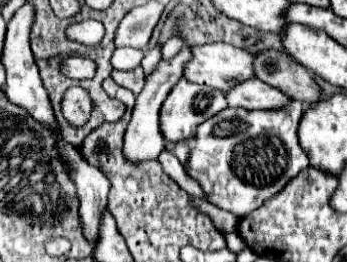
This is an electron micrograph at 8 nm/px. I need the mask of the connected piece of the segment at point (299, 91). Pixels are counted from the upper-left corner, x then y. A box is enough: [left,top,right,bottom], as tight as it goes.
[253,51,321,103]

